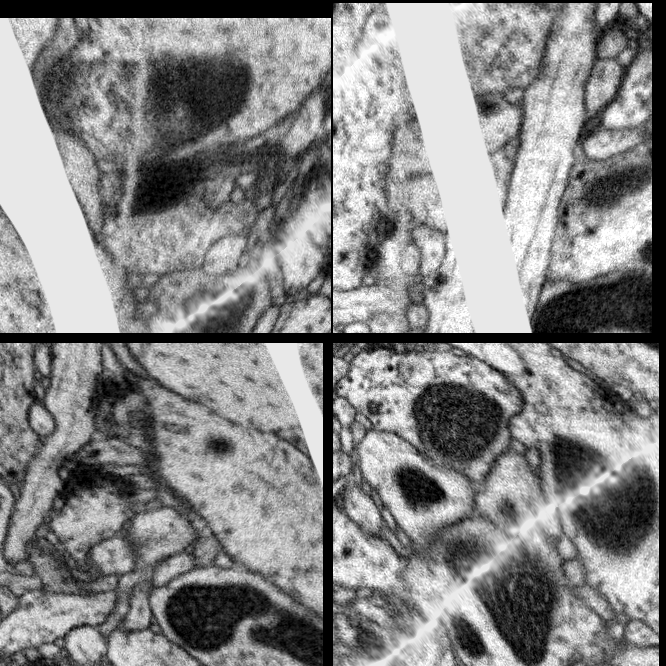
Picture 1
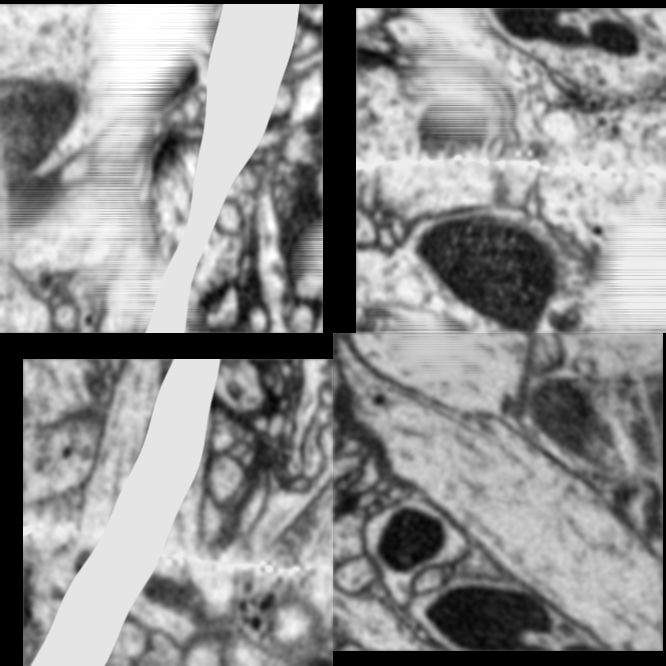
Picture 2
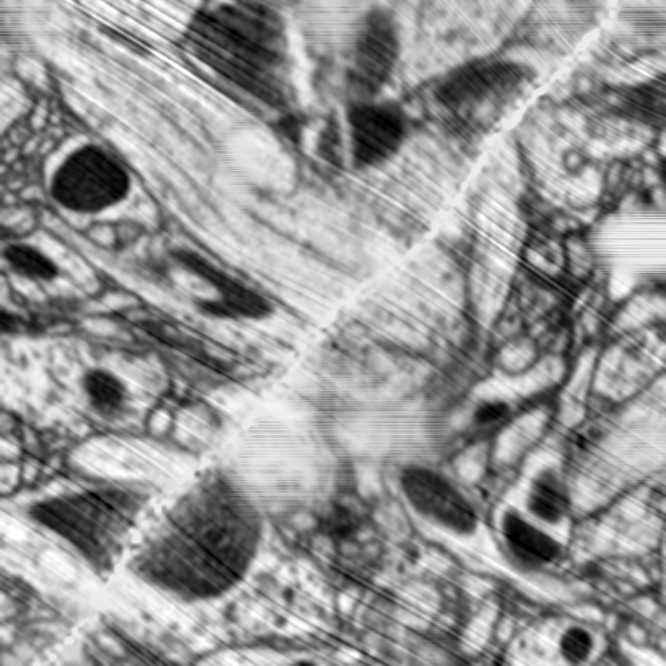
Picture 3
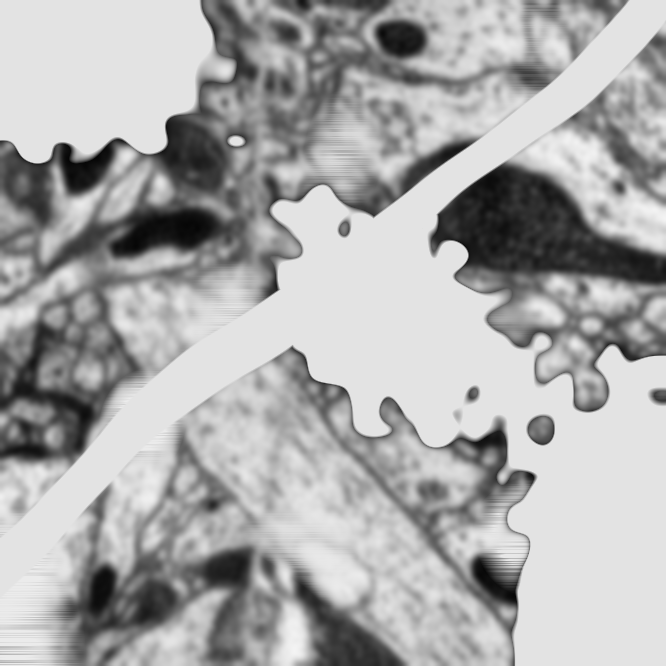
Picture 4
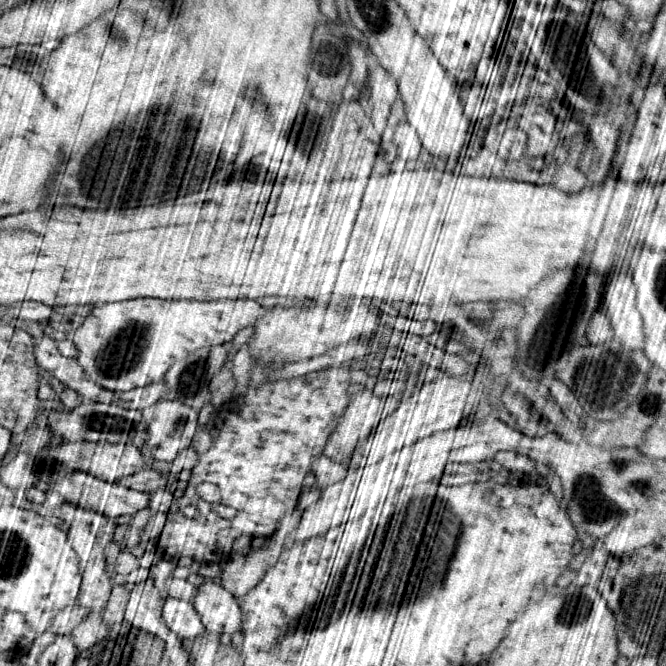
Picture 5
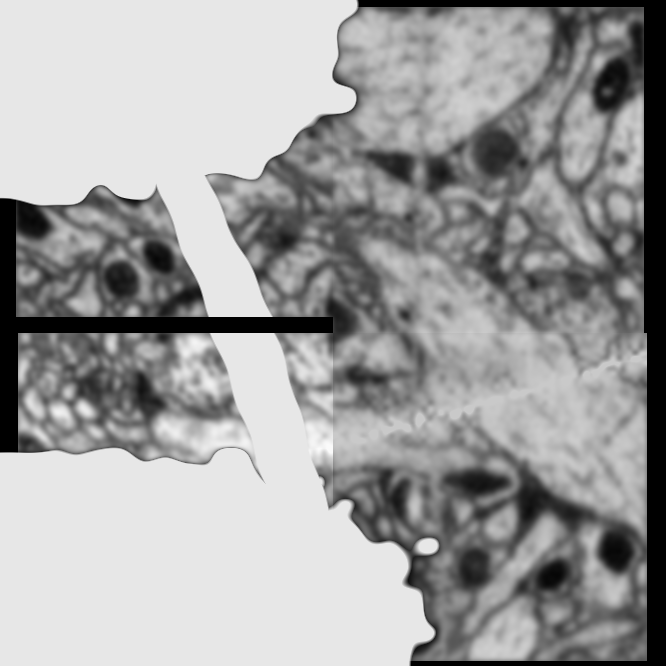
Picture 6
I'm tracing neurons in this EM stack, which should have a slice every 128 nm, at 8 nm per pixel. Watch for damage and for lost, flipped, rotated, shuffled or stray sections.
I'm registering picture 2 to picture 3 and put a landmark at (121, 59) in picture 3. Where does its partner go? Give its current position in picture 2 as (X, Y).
(429, 419)

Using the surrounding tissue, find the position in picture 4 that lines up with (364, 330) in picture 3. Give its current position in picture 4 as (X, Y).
(291, 386)

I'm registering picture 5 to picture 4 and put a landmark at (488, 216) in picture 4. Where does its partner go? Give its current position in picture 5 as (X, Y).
(413, 554)

